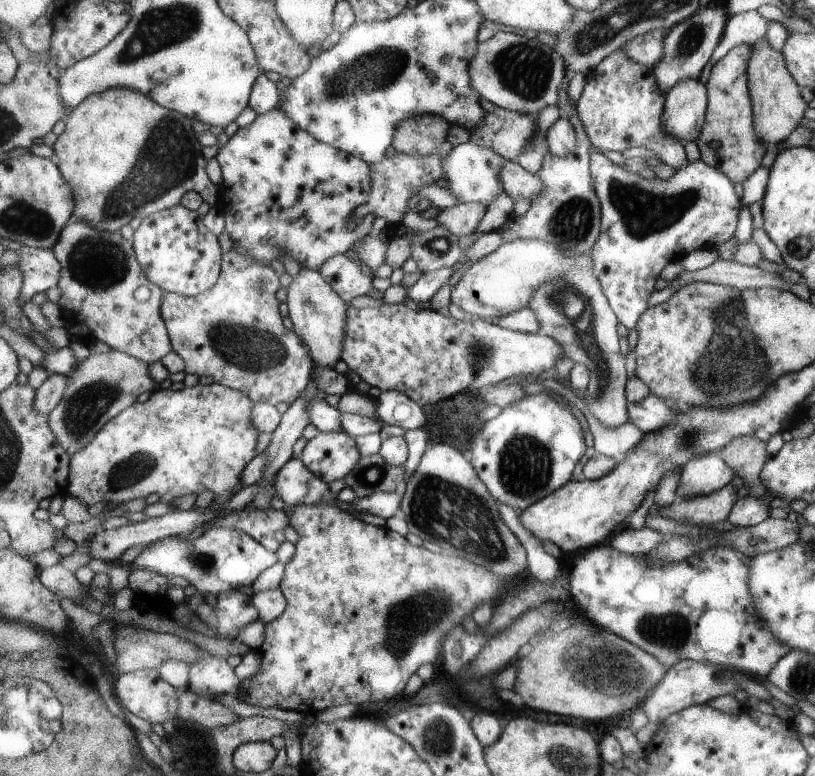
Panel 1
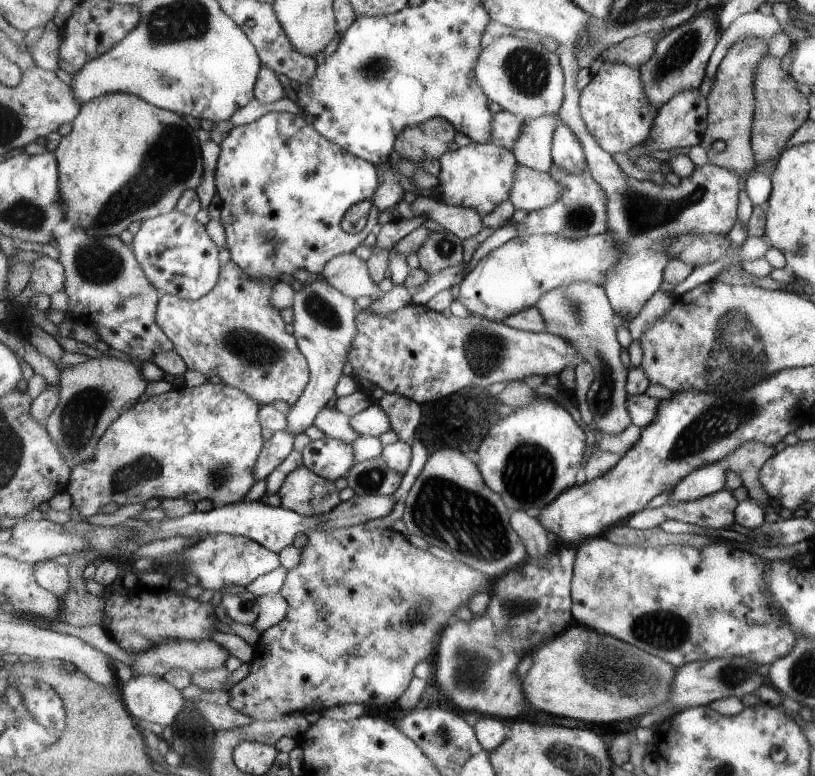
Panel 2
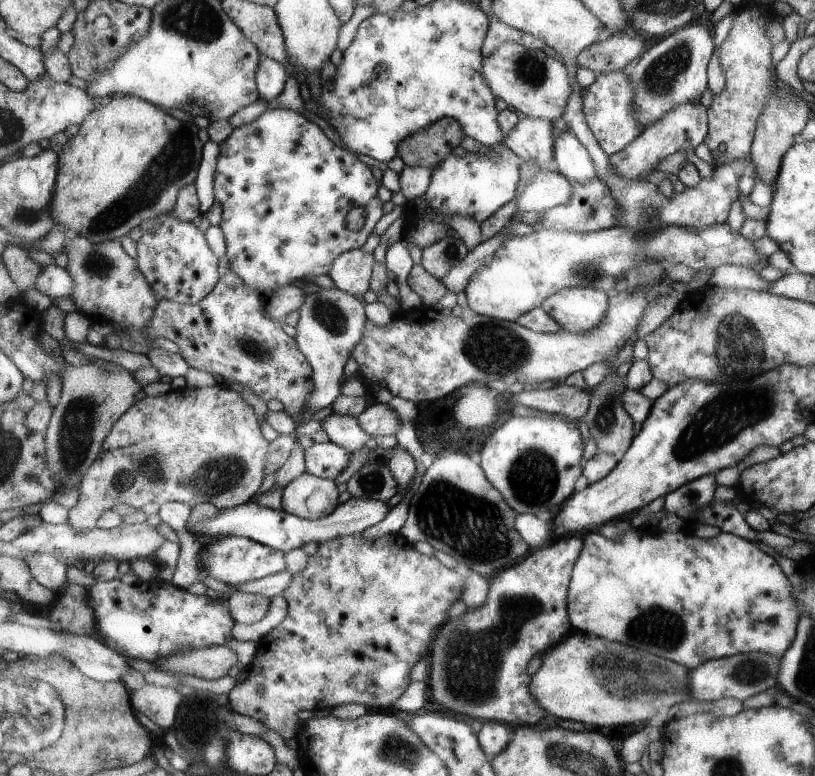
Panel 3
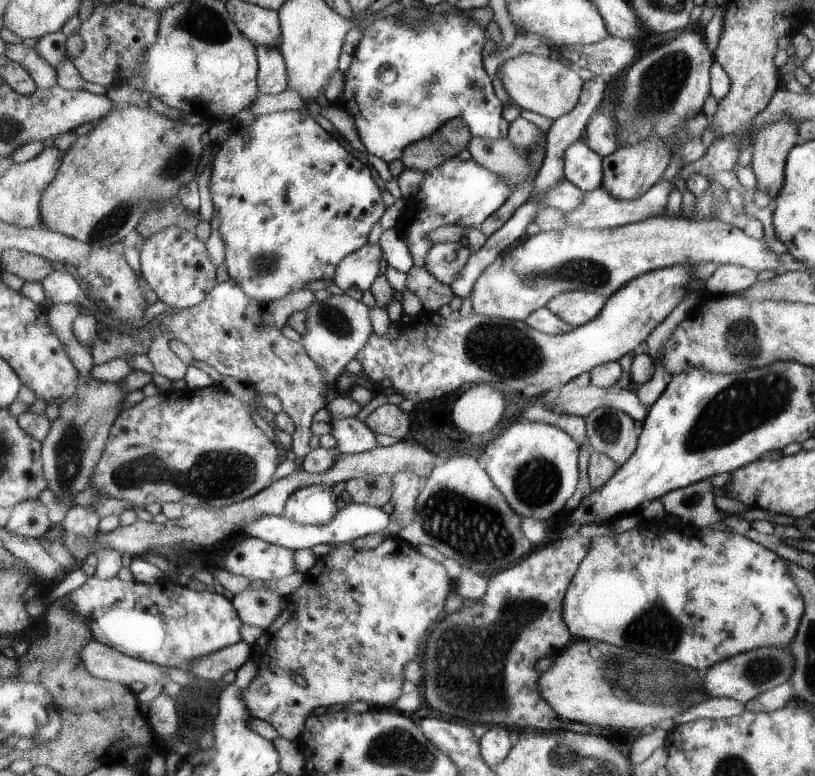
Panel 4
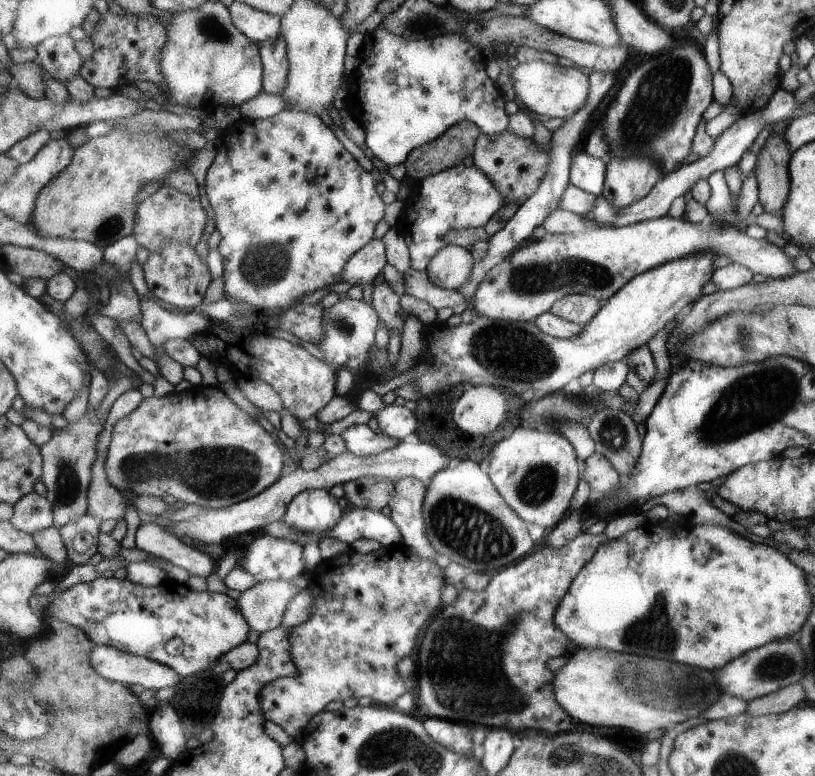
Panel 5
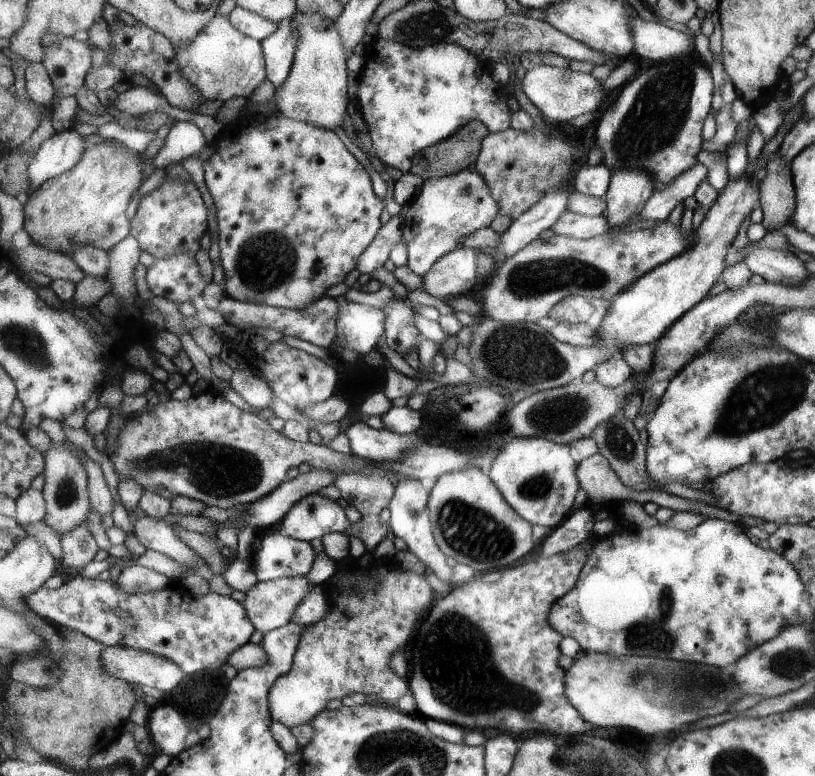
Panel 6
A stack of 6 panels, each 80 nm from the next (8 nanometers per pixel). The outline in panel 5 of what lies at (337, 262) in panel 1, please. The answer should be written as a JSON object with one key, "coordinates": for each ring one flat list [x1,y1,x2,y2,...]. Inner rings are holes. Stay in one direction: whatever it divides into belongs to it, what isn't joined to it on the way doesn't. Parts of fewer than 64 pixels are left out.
{"coordinates":[[373,239,366,247,354,254,343,271,343,281,349,284,363,286,374,284,377,276,387,266,386,244,381,239]]}

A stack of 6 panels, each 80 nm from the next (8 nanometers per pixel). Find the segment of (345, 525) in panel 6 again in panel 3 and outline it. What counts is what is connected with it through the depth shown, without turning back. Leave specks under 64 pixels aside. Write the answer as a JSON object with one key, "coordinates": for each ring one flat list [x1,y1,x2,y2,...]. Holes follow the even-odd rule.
{"coordinates":[[309,472,298,476,293,482,285,486,285,488,282,500,283,510,304,519,314,521,321,517,329,516,340,505,340,502,337,502,337,498,339,498,337,484,331,479,322,479]]}

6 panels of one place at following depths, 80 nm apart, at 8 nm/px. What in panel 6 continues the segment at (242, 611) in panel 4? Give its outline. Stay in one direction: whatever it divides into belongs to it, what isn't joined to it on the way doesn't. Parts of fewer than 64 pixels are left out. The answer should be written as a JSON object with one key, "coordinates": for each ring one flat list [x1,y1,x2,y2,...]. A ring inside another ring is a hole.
{"coordinates":[[308,575,256,581,243,604,257,632,267,634,291,622,295,608,314,586]]}

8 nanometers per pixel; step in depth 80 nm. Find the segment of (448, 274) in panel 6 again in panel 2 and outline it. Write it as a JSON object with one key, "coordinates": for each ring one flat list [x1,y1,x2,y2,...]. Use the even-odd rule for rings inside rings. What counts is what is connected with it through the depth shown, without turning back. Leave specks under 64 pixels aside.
{"coordinates":[[435,231,417,254,421,267,432,275,462,262,463,239,451,231]]}

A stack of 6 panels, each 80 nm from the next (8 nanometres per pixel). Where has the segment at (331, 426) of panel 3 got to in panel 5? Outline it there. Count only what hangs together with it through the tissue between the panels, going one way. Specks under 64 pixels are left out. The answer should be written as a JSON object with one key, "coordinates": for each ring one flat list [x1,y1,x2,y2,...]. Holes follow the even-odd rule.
{"coordinates":[[367,423,352,424,341,435,347,443,348,450,356,455,378,455,401,444,398,438,371,430]]}

